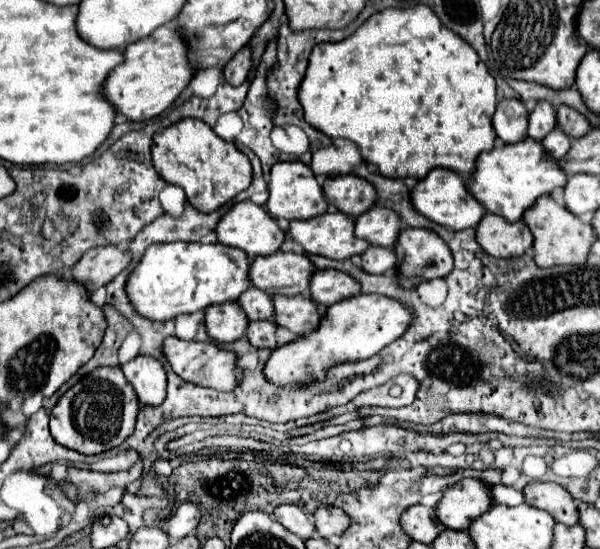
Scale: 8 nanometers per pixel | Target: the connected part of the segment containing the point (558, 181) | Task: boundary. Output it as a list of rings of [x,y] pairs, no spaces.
[[[523,138],[515,144],[499,144],[489,152],[479,154],[475,172],[467,178],[469,192],[487,208],[507,220],[523,218],[523,212],[529,210],[539,196],[551,194],[555,188],[567,184],[567,174],[551,154],[543,150],[543,144],[533,138]]]

